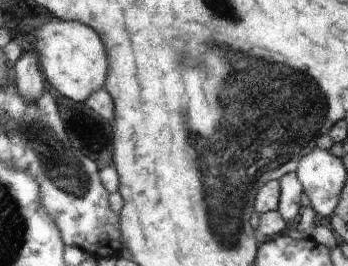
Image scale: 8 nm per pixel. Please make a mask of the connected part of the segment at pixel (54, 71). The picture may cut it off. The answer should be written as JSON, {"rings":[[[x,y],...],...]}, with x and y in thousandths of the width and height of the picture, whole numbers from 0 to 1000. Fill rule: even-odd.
{"rings":[[[175,71],[170,83],[135,83],[101,113],[92,173],[112,218],[126,301],[170,361],[193,361],[216,383],[247,383],[279,338],[290,338],[307,226],[284,135],[256,98]]]}

